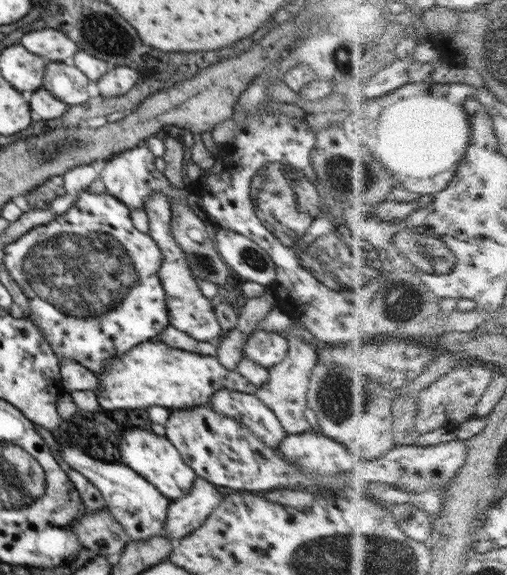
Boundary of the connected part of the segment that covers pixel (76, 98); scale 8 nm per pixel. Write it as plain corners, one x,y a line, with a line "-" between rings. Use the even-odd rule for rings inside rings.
49,62
44,71
43,89
68,106
86,104
90,79
76,66

